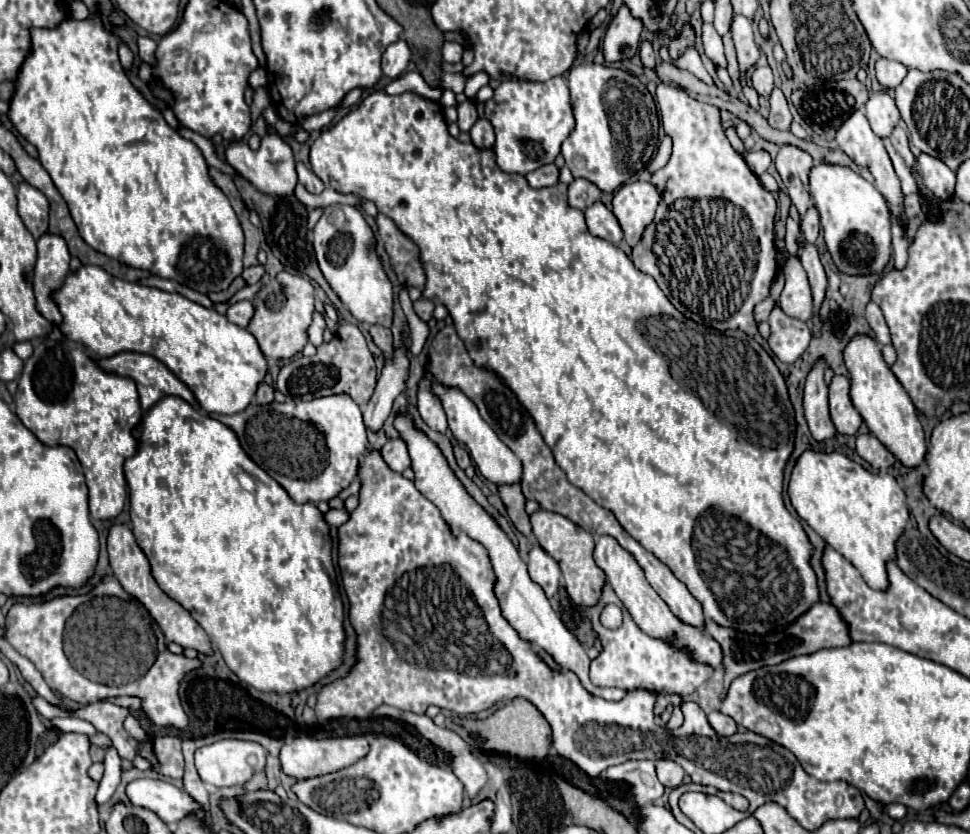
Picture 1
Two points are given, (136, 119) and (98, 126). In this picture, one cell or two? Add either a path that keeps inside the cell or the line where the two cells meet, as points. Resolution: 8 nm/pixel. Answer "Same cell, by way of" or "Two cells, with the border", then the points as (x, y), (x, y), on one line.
Same cell, by way of (124, 139)

